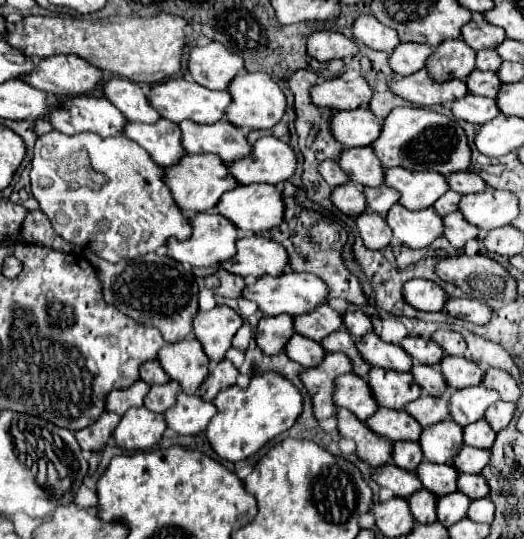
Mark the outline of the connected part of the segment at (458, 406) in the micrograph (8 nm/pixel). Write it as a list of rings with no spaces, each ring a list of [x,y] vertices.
[[[484,384],[454,390],[454,394],[450,398],[452,420],[460,426],[468,426],[468,424],[480,420],[484,416],[486,408],[490,404],[494,404],[496,400],[500,400],[500,394],[496,394],[496,390],[492,390]]]

